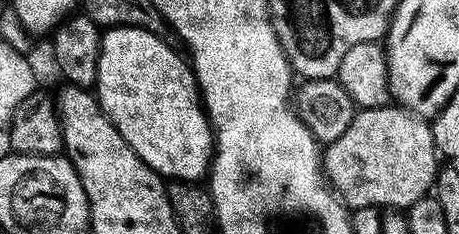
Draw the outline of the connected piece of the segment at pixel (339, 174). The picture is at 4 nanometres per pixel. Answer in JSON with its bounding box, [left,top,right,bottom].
[323,104,439,208]

